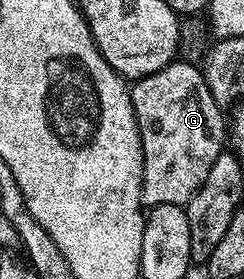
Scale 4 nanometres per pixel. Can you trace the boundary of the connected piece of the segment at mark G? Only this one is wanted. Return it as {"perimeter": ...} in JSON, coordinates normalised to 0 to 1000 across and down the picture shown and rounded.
{"perimeter":[[[713,211],[697,233],[635,254],[598,276],[557,280],[541,308],[545,409],[561,419],[561,452],[578,473],[578,523],[594,559],[594,624],[578,713],[598,738],[734,735],[762,738],[816,685],[865,584],[914,545],[930,505],[930,419],[889,380],[865,326],[840,294],[836,258],[746,211]]]}

